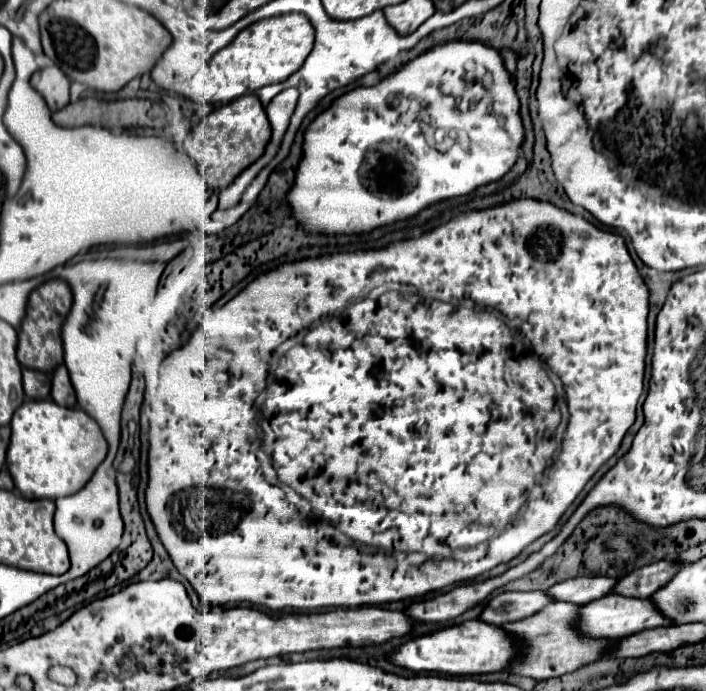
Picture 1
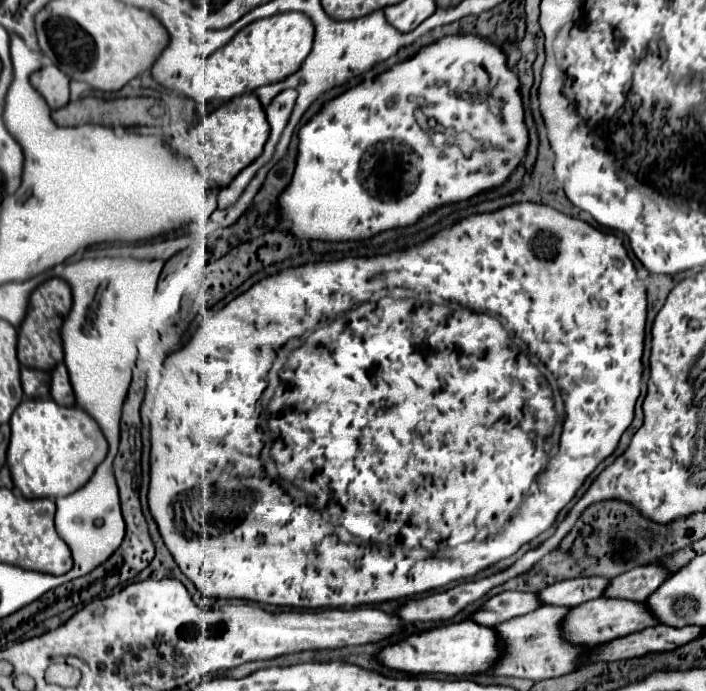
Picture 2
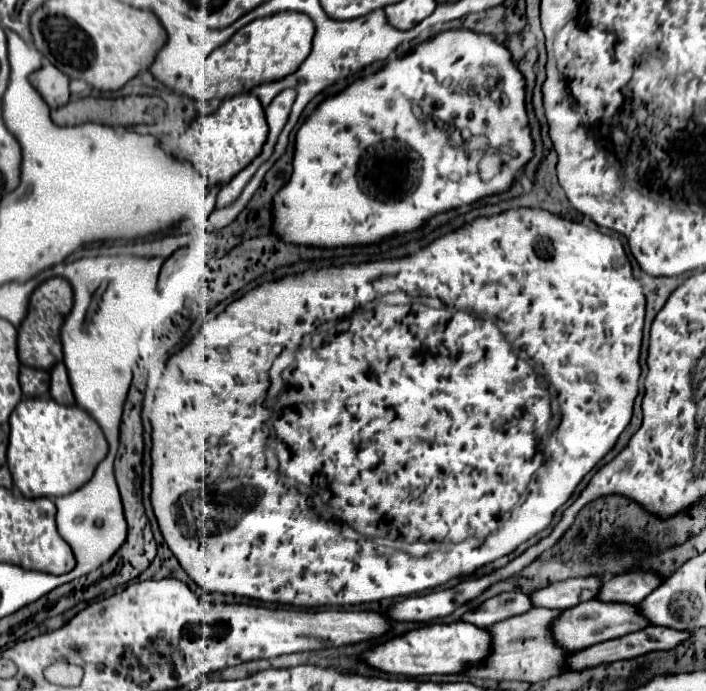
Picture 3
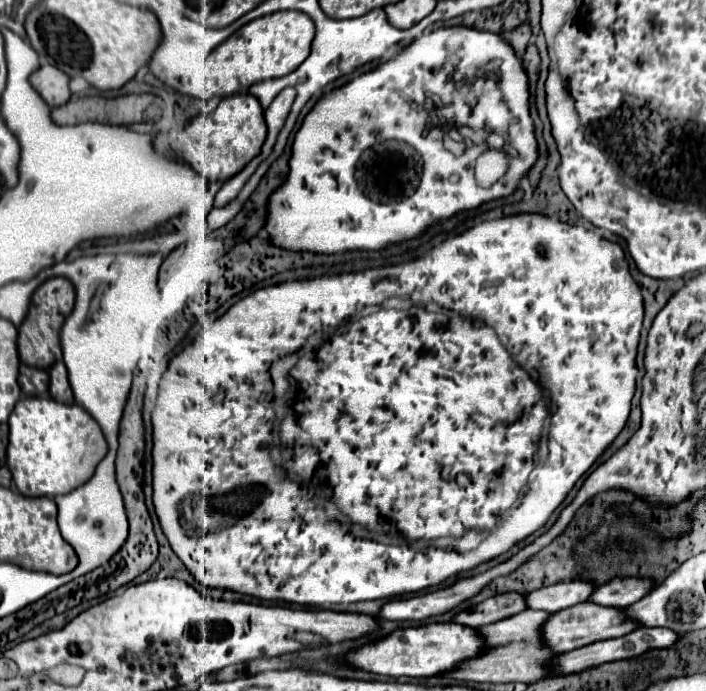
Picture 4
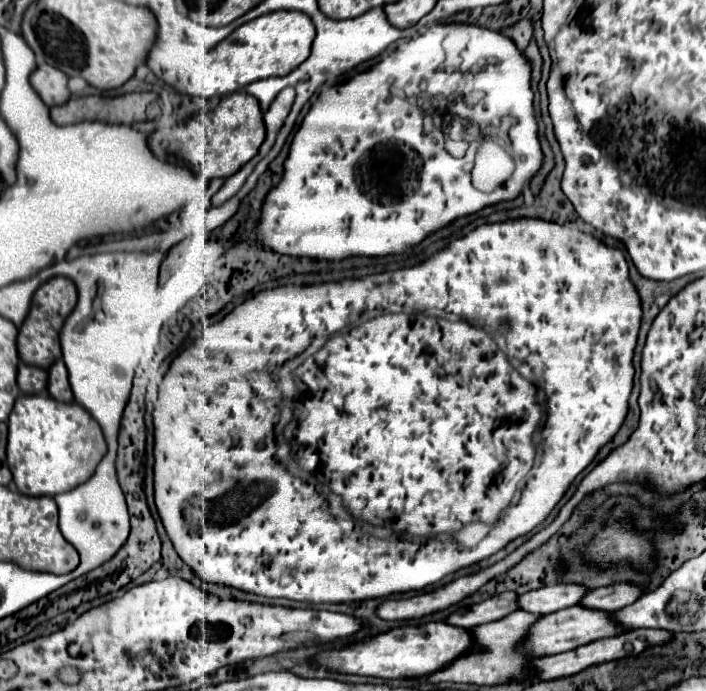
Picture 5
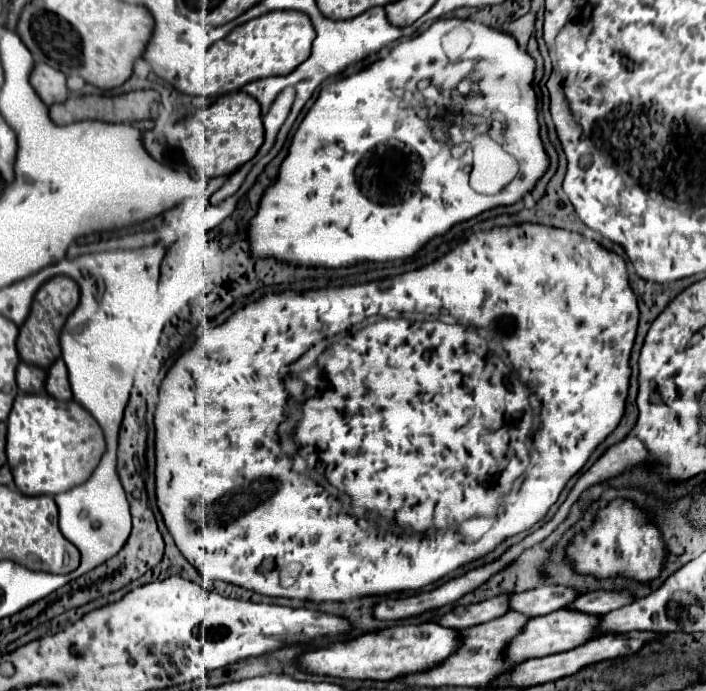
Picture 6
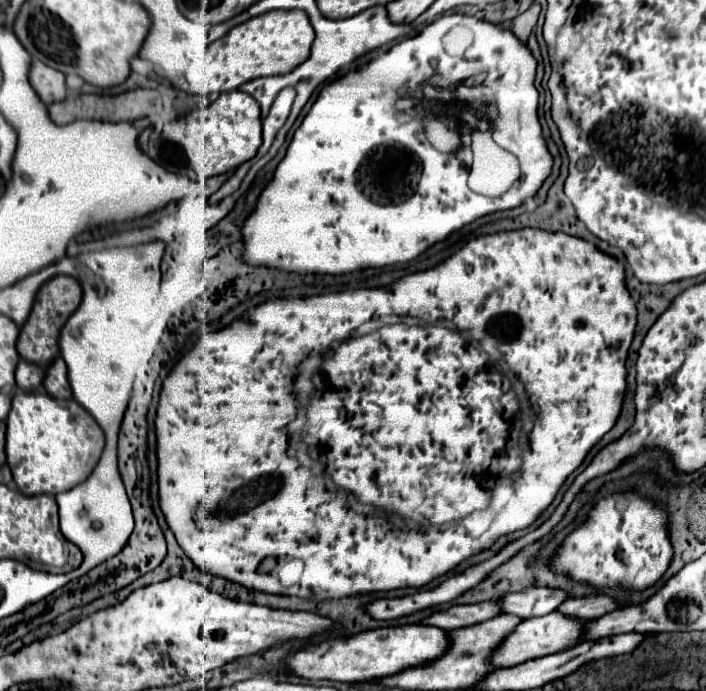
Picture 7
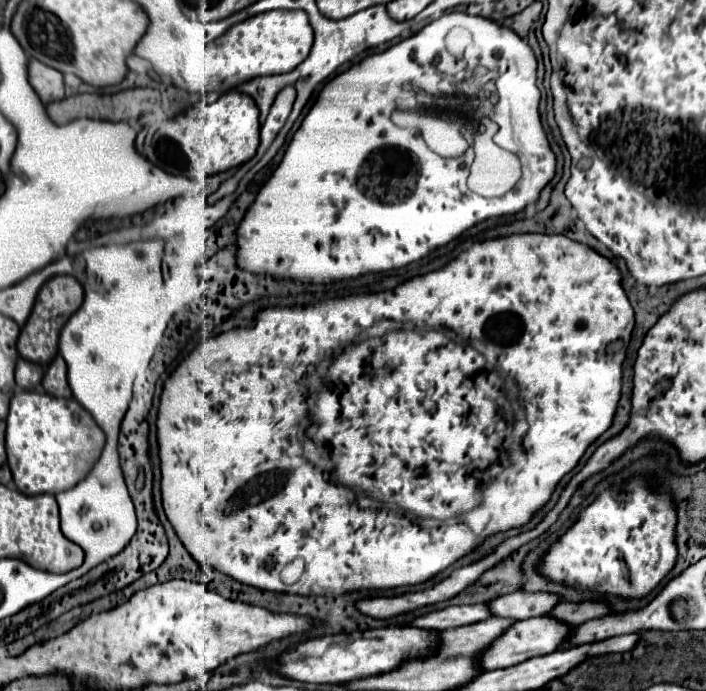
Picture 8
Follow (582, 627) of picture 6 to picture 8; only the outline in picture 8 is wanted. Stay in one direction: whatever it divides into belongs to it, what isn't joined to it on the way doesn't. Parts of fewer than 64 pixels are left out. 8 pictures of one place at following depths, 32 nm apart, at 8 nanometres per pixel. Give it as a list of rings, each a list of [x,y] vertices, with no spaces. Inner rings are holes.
[[[548,616],[514,622],[512,628],[508,628],[508,632],[504,632],[504,636],[500,636],[500,640],[496,640],[496,644],[492,644],[492,648],[488,648],[488,652],[484,652],[484,656],[480,656],[480,660],[476,660],[476,666],[480,668],[480,672],[488,672],[488,670],[498,670],[498,668],[508,668],[508,666],[520,664],[534,656],[550,654],[562,644],[560,640],[564,640],[564,636],[568,636],[570,628],[572,626],[566,626]]]

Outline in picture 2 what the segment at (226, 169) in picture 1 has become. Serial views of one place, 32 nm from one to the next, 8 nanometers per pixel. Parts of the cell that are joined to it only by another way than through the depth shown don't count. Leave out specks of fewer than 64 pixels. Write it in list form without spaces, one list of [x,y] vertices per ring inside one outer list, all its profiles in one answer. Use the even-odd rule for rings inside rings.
[[[250,92],[244,96],[236,96],[236,100],[228,100],[228,104],[222,104],[218,110],[202,118],[188,132],[188,138],[184,138],[180,148],[176,148],[172,142],[170,148],[176,154],[188,156],[198,168],[198,172],[208,180],[208,186],[222,188],[228,186],[240,170],[244,170],[262,154],[266,138],[268,138],[268,126],[264,108],[256,98],[256,94]]]

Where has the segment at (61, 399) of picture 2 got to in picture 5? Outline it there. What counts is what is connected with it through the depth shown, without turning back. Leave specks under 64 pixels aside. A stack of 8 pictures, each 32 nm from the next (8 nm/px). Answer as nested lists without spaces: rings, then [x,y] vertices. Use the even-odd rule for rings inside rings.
[[[56,360],[52,368],[48,370],[48,392],[54,400],[60,402],[72,402],[72,390],[68,384],[68,370],[62,360]]]

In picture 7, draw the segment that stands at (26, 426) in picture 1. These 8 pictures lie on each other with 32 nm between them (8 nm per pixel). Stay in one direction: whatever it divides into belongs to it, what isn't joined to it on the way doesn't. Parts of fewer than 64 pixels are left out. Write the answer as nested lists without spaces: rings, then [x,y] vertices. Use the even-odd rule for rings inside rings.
[[[18,390],[12,408],[8,414],[6,430],[6,463],[12,470],[14,482],[22,494],[34,496],[34,494],[60,494],[76,484],[84,482],[94,466],[100,460],[100,454],[104,450],[104,432],[96,424],[96,420],[76,402],[76,400],[56,400],[48,394],[34,394]]]

